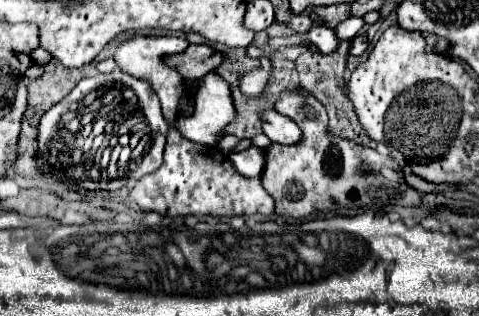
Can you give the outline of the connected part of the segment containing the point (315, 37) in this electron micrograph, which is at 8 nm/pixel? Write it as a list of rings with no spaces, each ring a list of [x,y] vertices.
[[[315,25],[315,27],[311,27],[309,33],[307,33],[307,39],[309,39],[313,45],[317,45],[321,53],[331,53],[331,51],[335,51],[335,47],[337,47],[337,43],[339,43],[335,31],[329,29],[329,27],[325,27],[325,25]]]

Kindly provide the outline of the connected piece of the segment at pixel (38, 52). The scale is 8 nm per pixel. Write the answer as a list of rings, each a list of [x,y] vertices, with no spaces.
[[[43,47],[33,49],[33,51],[29,53],[29,57],[31,57],[31,61],[33,61],[35,65],[43,65],[43,67],[45,67],[45,65],[47,65],[47,63],[53,59],[53,57],[49,55],[49,51],[45,51]]]

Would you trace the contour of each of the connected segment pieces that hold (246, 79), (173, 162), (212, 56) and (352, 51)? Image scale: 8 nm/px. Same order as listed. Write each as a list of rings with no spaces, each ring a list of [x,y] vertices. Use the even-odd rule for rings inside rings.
[[[261,59],[263,61],[263,69],[255,69],[255,71],[249,71],[241,77],[241,91],[249,97],[257,97],[259,93],[265,91],[265,85],[267,85],[267,79],[271,75],[271,63],[269,59]]]
[[[169,129],[165,159],[161,167],[137,181],[131,191],[131,199],[143,211],[157,211],[161,215],[213,215],[213,217],[233,217],[233,215],[273,215],[275,203],[263,189],[259,177],[249,178],[239,175],[223,153],[211,153],[211,149],[181,137],[177,129]]]
[[[189,45],[185,53],[169,55],[165,65],[177,69],[185,79],[201,79],[223,63],[223,55],[209,45]]]
[[[355,35],[351,39],[351,47],[349,47],[349,55],[361,55],[367,49],[367,35]]]

